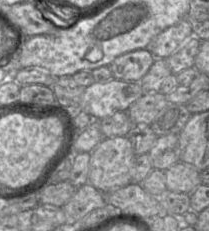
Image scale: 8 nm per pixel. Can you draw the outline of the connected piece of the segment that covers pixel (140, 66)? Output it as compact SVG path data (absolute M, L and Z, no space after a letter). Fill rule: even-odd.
M143 48L117 57L108 67L115 80L139 82L154 64L155 59L149 49Z

